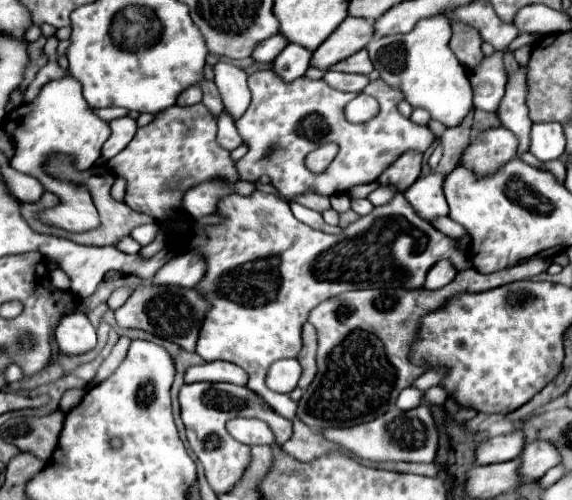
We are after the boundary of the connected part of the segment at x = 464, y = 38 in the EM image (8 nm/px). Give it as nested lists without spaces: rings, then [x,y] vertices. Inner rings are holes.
[[[453,25],[453,37],[451,37],[451,49],[461,61],[461,65],[475,69],[483,61],[481,53],[481,37],[477,31],[465,25]]]

